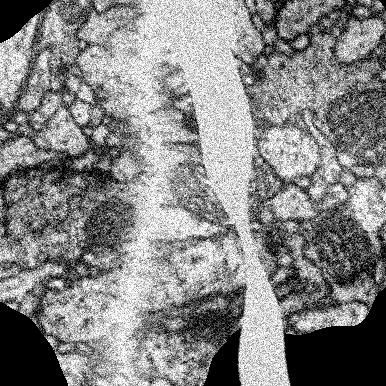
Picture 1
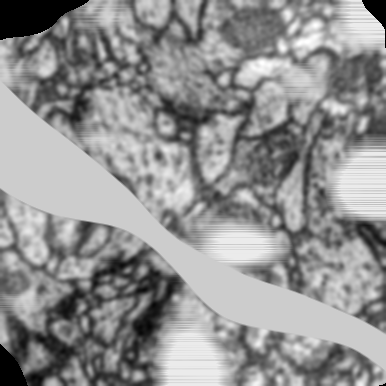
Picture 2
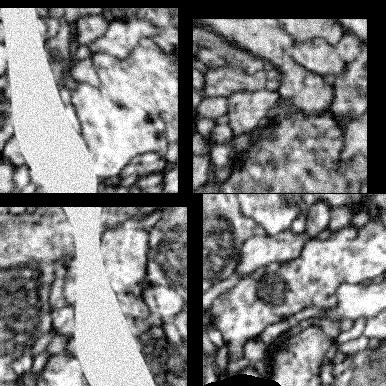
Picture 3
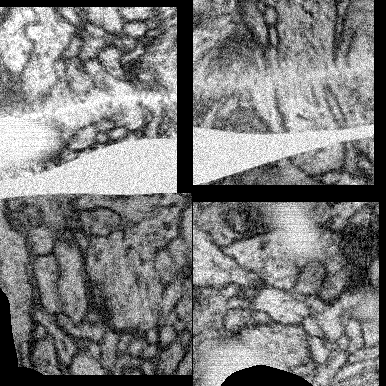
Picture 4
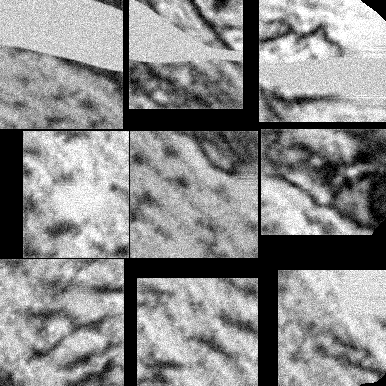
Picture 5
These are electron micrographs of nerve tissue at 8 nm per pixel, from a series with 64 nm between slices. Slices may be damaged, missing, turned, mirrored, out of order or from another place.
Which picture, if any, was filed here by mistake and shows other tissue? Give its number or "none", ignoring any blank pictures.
5

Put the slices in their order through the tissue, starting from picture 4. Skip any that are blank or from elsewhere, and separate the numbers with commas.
4, 2, 1, 3

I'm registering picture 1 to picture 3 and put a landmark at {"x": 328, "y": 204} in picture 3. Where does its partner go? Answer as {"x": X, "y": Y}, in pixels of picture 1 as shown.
{"x": 77, "y": 250}

